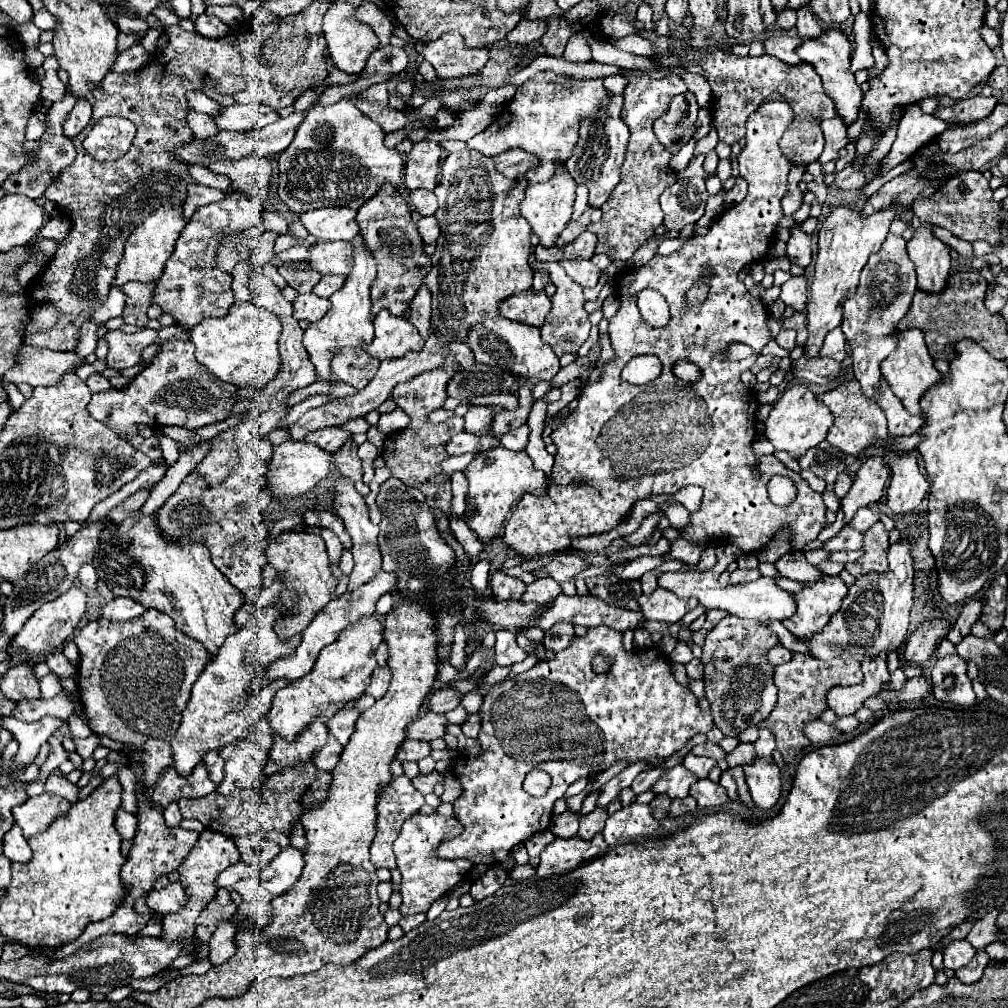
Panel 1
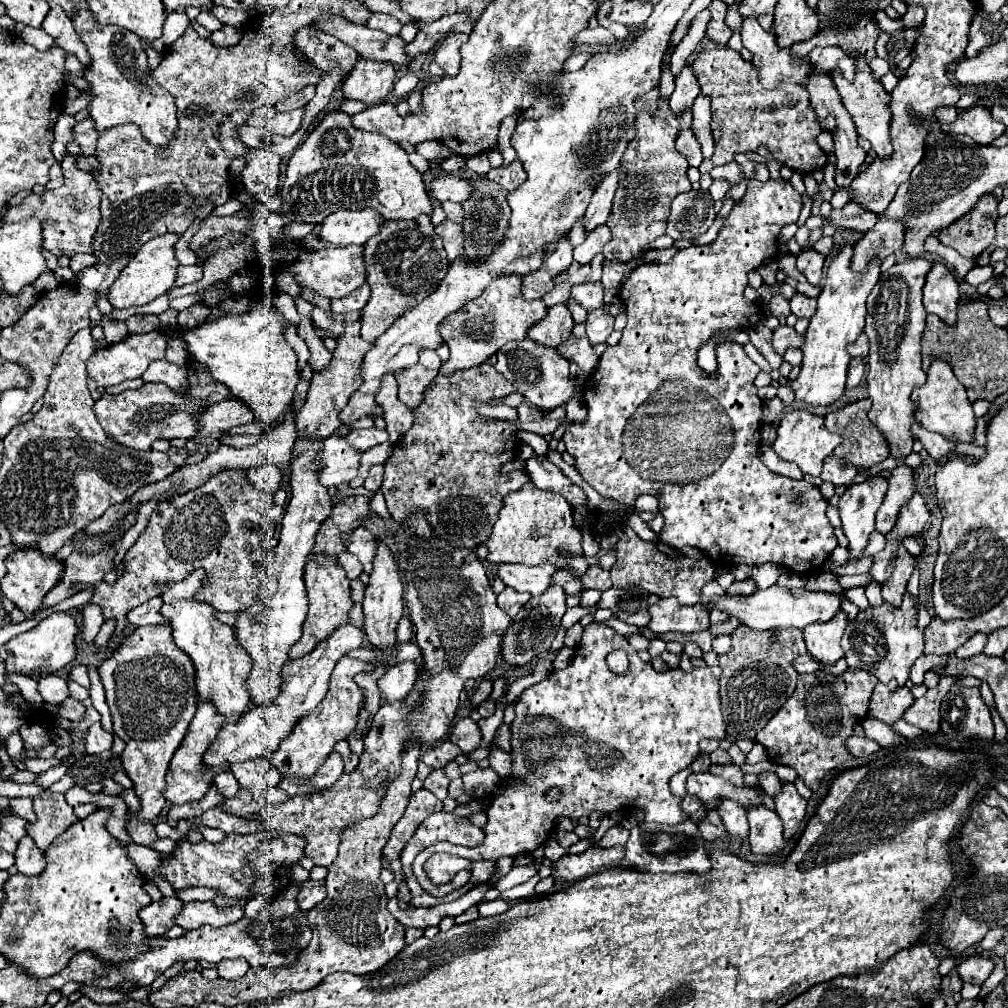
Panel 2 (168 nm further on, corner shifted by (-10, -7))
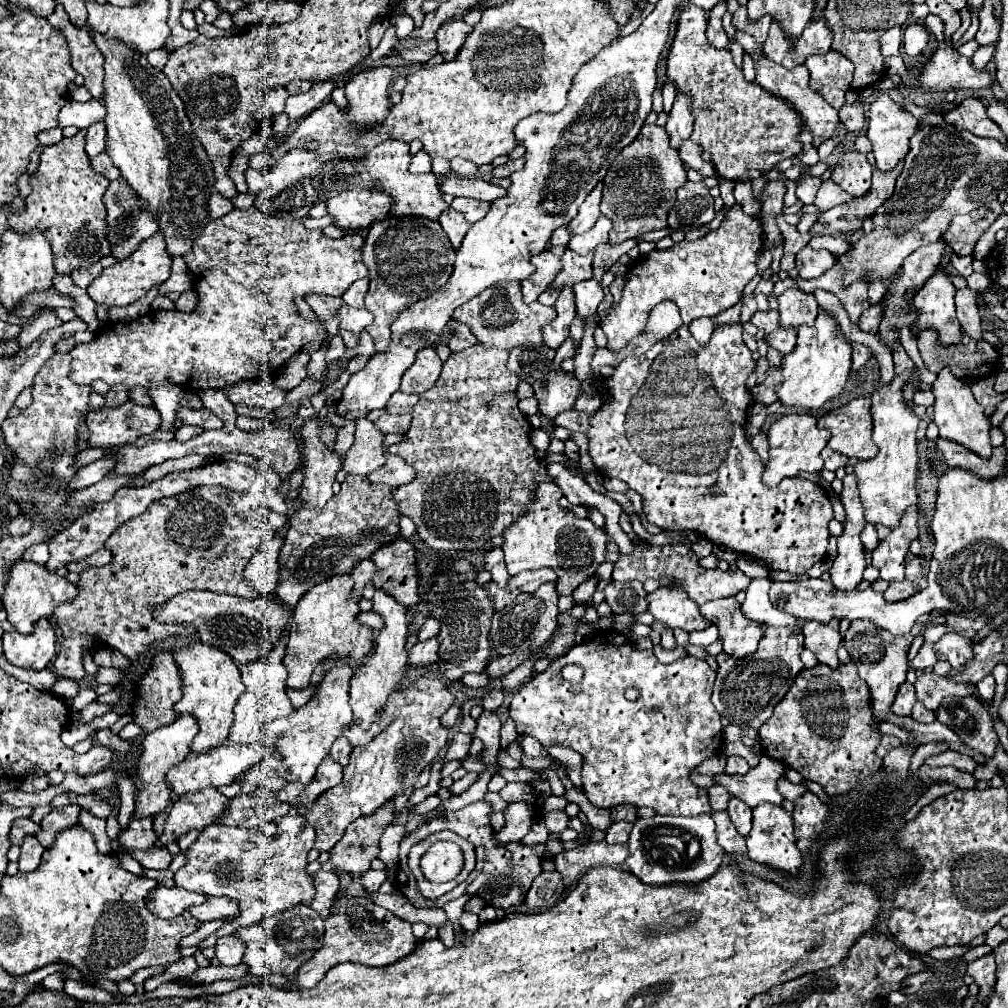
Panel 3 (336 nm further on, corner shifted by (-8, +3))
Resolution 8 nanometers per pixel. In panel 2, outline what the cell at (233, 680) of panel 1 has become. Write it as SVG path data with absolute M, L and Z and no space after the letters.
M201 701L197 705L197 713L195 713L193 721L189 723L187 735L181 741L181 747L175 751L175 755L171 759L171 765L169 765L169 771L167 771L167 791L165 791L167 801L171 801L171 803L197 801L207 793L207 789L211 787L215 775L228 769L235 769L235 765L227 766L226 764L209 769L203 766L201 762L203 753L207 751L207 745L211 745L211 741L217 737L223 723L225 723L225 717L221 717L221 713L215 709L215 705L211 705L211 701Z

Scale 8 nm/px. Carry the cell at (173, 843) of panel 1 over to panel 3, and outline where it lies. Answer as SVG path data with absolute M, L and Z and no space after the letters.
M295 813L255 829L227 827L221 823L205 827L189 847L187 863L175 873L175 883L187 891L235 897L241 905L241 923L223 925L217 933L207 937L203 945L207 947L217 937L231 935L275 913L309 905L313 901L313 877L307 873L307 855L313 841L313 825Z

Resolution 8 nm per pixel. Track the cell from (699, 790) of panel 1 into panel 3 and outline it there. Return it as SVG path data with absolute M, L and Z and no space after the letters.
M733 797L729 801L729 807L727 807L727 813L735 825L735 829L741 833L741 835L747 835L749 829L751 829L751 807L747 807L741 799Z

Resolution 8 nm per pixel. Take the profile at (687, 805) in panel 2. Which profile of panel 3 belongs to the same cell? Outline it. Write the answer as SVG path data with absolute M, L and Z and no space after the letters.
M721 785L709 787L709 801L711 801L711 809L713 809L713 811L725 811L731 797L733 797L733 795L727 793L725 787L721 787Z

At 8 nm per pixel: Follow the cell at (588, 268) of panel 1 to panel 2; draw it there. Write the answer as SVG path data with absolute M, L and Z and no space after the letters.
M583 283L583 285L573 285L571 297L583 305L587 311L603 307L603 285L597 283Z

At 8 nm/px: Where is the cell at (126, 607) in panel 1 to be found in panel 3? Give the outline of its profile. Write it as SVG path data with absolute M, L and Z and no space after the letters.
M185 591L169 599L163 607L153 607L155 619L161 623L189 623L197 627L199 639L231 655L237 667L265 659L281 631L289 625L291 617L273 601L273 595L257 595L255 599L241 599L237 595L219 595L211 591Z

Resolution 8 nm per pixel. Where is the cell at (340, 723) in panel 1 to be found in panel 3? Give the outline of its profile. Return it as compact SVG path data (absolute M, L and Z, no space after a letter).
M377 589L375 597L373 597L373 611L383 617L385 627L379 631L371 655L367 655L361 661L361 665L355 669L355 675L351 679L349 703L351 703L351 709L353 709L353 721L349 725L351 735L347 739L351 741L353 747L367 745L373 737L377 737L377 731L381 731L379 721L381 721L381 715L387 707L387 701L393 695L393 691L401 689L401 681L405 679L405 673L407 673L407 651L405 651L407 625L409 625L407 617L405 617L407 607L397 603L385 591Z

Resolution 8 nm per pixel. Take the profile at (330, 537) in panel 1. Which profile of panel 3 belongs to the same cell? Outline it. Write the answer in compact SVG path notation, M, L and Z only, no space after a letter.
M365 559L365 561L361 561L355 569L353 569L353 573L351 573L351 577L353 577L353 581L355 581L355 595L361 595L361 591L365 589L365 585L369 583L369 581L373 581L373 575L377 573L377 569L375 569L375 563L373 561L369 561L369 559Z

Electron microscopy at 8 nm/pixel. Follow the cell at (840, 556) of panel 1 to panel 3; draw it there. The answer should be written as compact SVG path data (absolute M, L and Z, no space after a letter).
M909 509L901 525L873 551L873 567L879 569L881 579L897 581L905 577L905 555L913 539L917 539L917 509Z

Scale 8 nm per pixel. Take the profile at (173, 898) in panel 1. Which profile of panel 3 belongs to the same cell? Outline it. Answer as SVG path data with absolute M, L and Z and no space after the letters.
M207 897L205 903L189 907L191 915L199 921L213 921L213 919L227 919L239 915L239 903L237 899L225 899L225 897Z

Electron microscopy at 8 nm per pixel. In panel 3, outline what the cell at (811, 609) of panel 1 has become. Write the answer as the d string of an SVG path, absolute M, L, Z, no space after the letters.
M833 619L829 625L807 621L803 627L803 635L805 635L805 649L813 651L819 663L825 663L829 667L839 667L837 649L841 645L841 635L837 619Z

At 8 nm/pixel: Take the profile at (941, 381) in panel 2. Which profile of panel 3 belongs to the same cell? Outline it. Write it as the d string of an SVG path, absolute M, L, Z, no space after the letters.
M945 367L937 381L933 383L933 393L935 393L935 425L939 427L939 435L941 439L949 439L953 443L959 443L967 449L971 449L973 453L981 455L983 459L991 457L991 439L989 439L989 431L991 431L991 423L983 413L983 407L975 401L969 385L961 383L957 377L951 375L949 367Z

